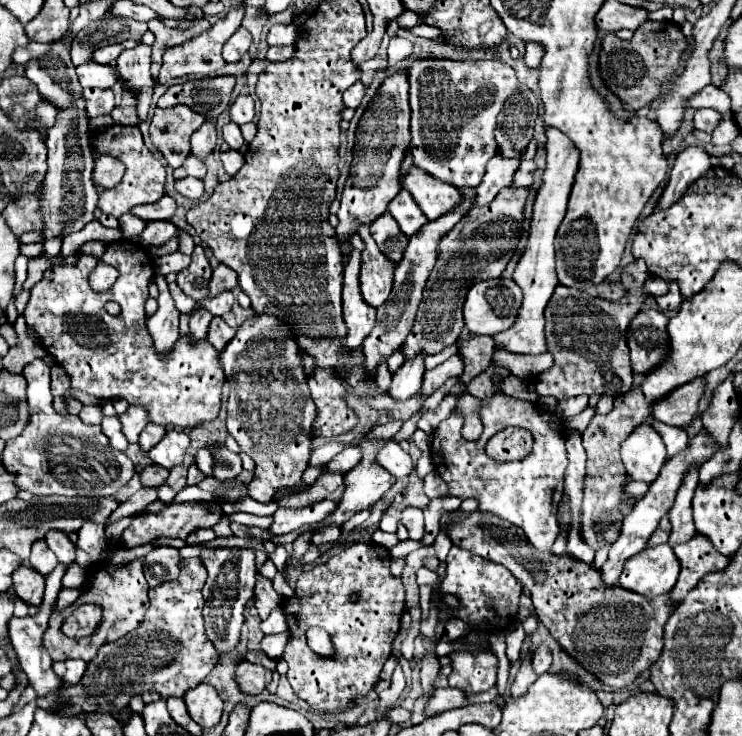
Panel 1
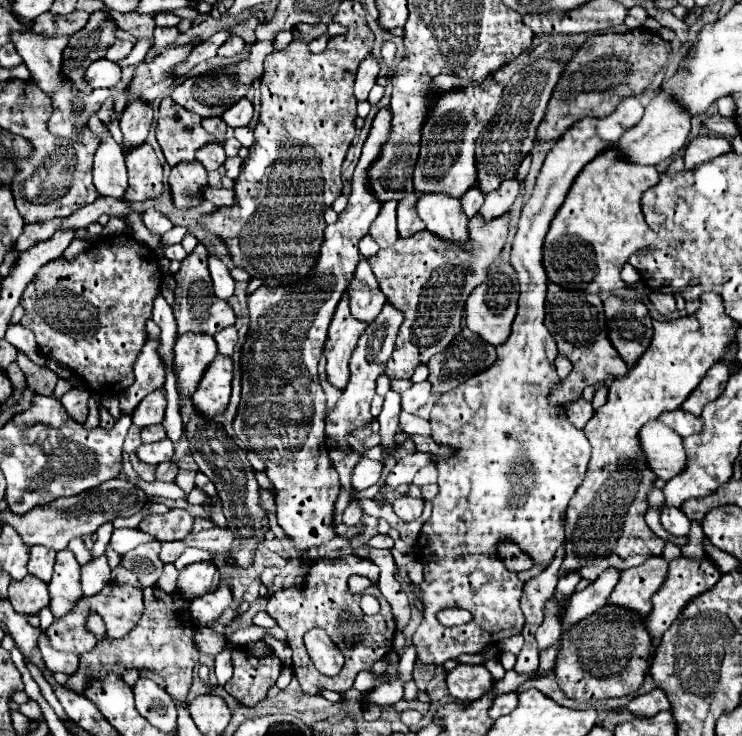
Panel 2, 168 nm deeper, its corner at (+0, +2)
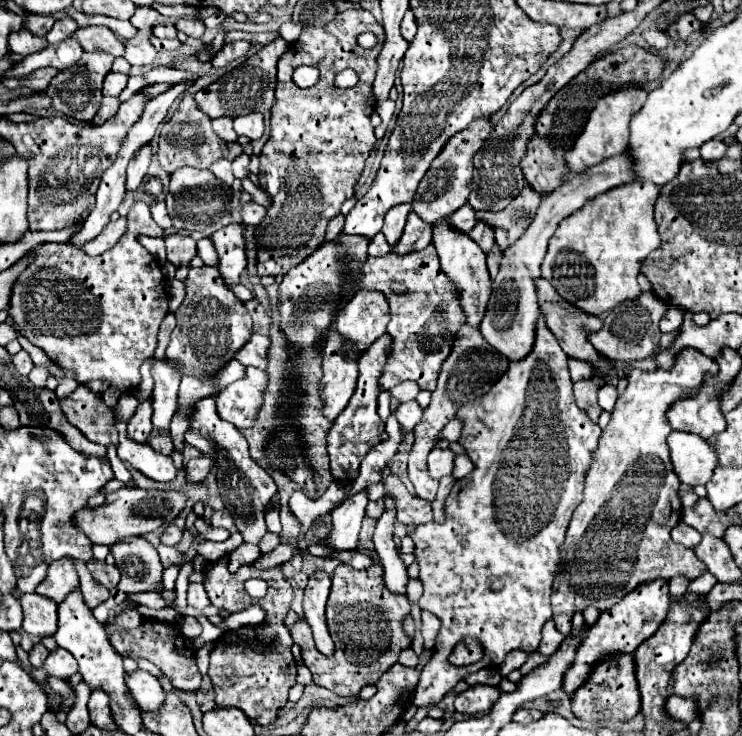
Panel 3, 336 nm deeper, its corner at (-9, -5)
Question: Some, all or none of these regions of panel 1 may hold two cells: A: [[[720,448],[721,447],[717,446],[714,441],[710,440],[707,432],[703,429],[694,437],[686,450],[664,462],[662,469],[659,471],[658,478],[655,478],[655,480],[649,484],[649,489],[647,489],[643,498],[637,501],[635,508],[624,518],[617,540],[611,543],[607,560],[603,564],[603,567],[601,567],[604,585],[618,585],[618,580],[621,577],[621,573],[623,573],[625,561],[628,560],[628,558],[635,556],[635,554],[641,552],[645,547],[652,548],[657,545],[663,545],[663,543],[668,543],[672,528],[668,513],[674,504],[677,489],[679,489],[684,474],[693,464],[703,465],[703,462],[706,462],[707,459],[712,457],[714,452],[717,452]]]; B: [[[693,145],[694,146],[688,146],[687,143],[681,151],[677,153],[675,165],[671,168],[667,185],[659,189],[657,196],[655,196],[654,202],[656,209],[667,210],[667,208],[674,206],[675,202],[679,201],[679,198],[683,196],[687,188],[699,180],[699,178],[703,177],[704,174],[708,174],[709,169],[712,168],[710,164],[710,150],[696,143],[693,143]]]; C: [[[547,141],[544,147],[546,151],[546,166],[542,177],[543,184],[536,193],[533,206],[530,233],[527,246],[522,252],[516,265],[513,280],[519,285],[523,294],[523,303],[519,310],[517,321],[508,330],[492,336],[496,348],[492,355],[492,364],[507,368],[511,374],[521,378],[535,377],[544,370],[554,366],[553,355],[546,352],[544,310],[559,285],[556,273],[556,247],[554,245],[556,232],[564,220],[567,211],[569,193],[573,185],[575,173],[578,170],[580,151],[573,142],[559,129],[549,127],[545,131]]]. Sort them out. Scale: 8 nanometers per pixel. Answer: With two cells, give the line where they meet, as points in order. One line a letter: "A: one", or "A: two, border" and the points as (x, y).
A: two, border (667, 515), (658, 522), (656, 528), (650, 534), (645, 544), (646, 546)
B: one
C: two, border (496, 348), (503, 347), (510, 352), (531, 354), (545, 352)

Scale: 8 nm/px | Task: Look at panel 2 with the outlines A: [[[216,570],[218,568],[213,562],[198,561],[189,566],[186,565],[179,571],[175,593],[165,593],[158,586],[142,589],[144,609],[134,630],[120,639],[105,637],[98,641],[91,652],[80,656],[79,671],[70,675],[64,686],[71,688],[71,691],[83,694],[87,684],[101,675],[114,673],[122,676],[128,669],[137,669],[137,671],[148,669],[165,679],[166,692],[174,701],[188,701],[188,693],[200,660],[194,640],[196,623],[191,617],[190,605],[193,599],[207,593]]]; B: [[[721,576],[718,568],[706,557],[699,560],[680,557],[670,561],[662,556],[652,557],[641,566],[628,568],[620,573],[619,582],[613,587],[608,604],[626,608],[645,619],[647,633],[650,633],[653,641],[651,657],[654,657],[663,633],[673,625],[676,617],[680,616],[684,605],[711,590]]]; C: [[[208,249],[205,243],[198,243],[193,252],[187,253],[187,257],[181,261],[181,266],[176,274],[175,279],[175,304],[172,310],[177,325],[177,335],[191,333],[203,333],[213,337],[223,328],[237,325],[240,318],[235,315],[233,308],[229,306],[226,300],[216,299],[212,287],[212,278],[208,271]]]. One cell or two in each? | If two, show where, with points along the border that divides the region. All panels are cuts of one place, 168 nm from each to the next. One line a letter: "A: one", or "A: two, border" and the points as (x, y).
A: one
B: two, border (668, 561), (664, 579), (651, 597), (651, 609), (645, 619)
C: one

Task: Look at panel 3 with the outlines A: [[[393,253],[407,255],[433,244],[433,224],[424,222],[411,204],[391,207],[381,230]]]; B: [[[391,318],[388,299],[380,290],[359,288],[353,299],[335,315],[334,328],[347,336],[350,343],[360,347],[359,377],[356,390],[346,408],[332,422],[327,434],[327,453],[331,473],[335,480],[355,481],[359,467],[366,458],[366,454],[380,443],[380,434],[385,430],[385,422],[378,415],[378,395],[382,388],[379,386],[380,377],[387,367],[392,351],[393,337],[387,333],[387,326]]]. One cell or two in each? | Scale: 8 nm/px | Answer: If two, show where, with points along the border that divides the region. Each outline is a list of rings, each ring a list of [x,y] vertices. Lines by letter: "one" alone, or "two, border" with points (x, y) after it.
A: two, border (411, 209), (405, 220), (399, 241), (393, 250)
B: two, border (386, 332), (376, 338), (360, 355)

